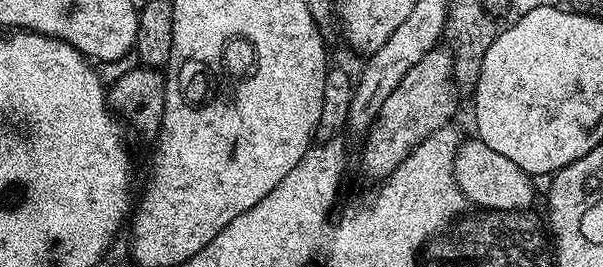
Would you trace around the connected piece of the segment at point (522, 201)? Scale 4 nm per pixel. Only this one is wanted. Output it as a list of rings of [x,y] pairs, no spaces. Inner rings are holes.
[[[478,137],[461,142],[455,155],[454,175],[465,200],[478,205],[477,208],[491,211],[523,211],[533,206],[534,187],[531,176]]]

